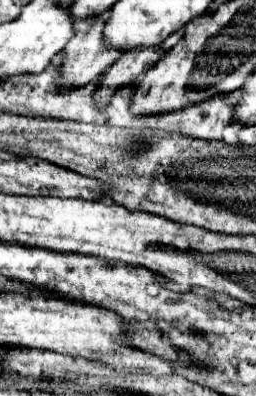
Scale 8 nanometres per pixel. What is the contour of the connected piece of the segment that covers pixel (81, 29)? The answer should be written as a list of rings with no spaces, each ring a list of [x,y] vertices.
[[[92,17],[92,19],[74,21],[74,37],[62,49],[64,59],[62,59],[62,65],[60,65],[60,83],[58,83],[60,87],[78,89],[78,87],[84,87],[88,83],[94,83],[120,57],[120,51],[108,49],[104,45],[104,39],[102,39],[104,23],[106,23],[104,17]]]

